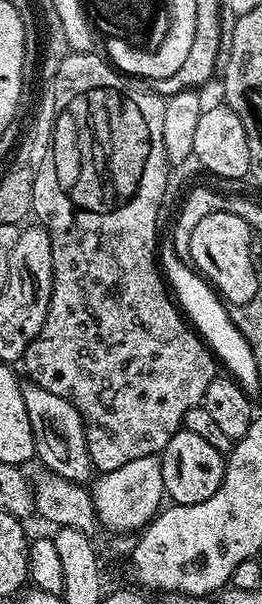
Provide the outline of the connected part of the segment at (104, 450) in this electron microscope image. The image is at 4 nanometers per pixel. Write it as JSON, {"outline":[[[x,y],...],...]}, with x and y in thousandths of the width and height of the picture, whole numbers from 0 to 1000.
{"outline":[[[256,86],[214,118],[206,131],[206,222],[191,232],[183,273],[137,290],[130,305],[126,358],[141,371],[176,381],[198,409],[198,488],[168,541],[99,576],[92,606],[95,623],[130,631],[168,647],[198,647],[198,654],[229,654],[260,661],[305,680],[328,699],[328,732],[347,772],[378,785],[439,780],[504,760],[615,752],[641,733],[698,709],[695,695],[725,677],[760,675],[779,661],[779,647],[794,647],[794,634],[824,623],[824,591],[798,573],[740,548],[725,533],[679,508],[653,480],[626,464],[622,449],[607,440],[603,351],[618,346],[618,331],[634,326],[634,305],[649,300],[656,268],[626,243],[626,177],[630,166],[584,151],[553,154],[542,147],[508,147],[500,136],[401,93],[370,94],[370,86]]]}

